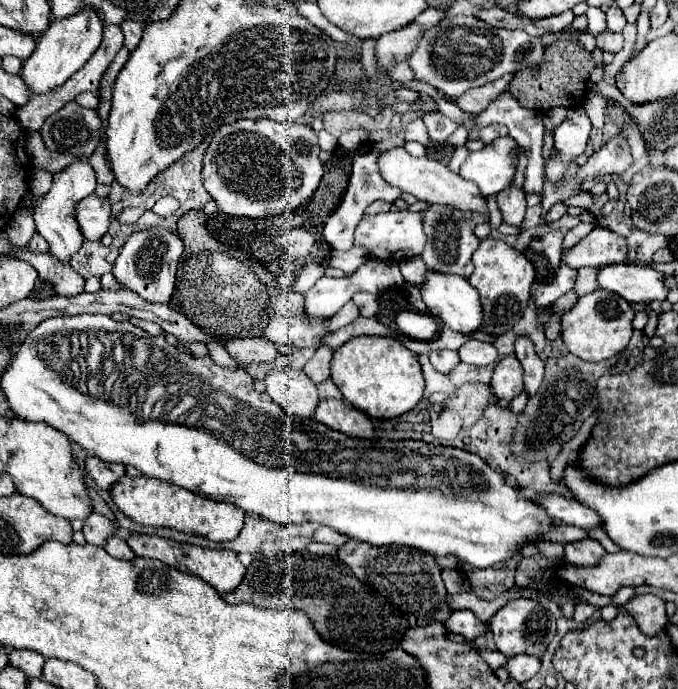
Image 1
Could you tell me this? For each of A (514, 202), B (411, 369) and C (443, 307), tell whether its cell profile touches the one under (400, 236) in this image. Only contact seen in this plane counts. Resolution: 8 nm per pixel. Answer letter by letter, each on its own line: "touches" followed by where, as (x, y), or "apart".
A: apart
B: apart
C: apart

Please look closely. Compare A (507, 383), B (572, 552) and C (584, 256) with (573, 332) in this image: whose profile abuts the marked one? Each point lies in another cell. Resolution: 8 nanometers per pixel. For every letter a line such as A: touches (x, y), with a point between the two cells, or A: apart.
A: apart
B: apart
C: apart

